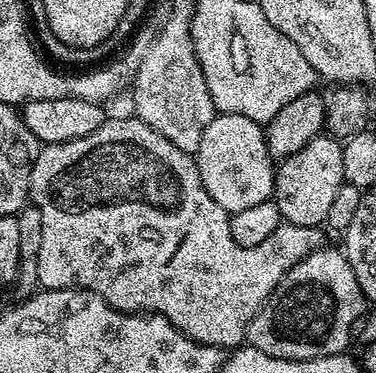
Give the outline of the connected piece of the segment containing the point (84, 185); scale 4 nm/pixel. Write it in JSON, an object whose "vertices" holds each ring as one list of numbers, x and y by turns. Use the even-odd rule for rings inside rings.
{"vertices":[[130,118,115,119,112,123,111,120,104,121,97,130,89,133,89,137,81,137,68,143,53,143,44,146,43,152,40,155,38,152,34,156,29,167,29,179,31,175,29,203,34,209,42,209,44,218,46,218,42,266,34,267,33,270,34,277,39,278,40,284,38,286,49,291,69,291,72,289,91,291,94,295,100,295,116,311,162,315,182,335,187,335,193,341,205,344,206,347,238,348,247,338,249,321,253,321,253,317,263,308,263,302,271,296,275,286,287,276,288,271,298,267,308,255,312,255,313,252,324,246,322,230,319,227,302,227,283,221,280,222,277,229,273,229,273,233,269,233,269,237,265,237,265,241,261,241,261,245,253,245,252,247,237,245,237,241,233,241,229,214,203,188,194,158,188,152,177,149,177,145,173,145,165,137,161,137,161,133,154,131,142,119],[93,167,103,167,105,171,91,173]]}

